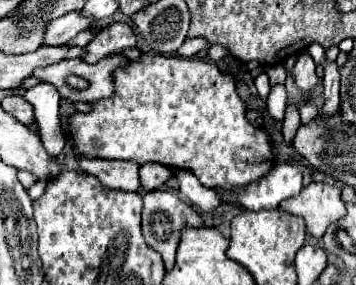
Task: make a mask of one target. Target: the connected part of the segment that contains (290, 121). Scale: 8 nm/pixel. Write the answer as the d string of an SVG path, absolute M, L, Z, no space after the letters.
M292 105L292 107L286 107L286 117L282 121L282 137L284 137L284 143L292 145L294 141L294 135L298 131L298 125L300 125L300 115L298 115L298 109Z

